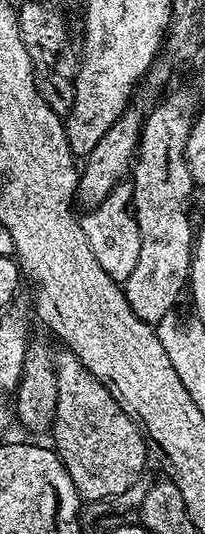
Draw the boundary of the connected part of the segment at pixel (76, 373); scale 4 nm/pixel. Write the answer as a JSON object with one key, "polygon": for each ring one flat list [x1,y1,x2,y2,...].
{"polygon":[[69,349,57,352,54,360,56,381,59,383,59,400,56,401,56,413,52,426,54,433,53,450,57,451,72,485,76,485,78,498,82,501,104,500,124,493,126,489,143,478,142,470,146,467,148,444,134,420,120,409,120,405,108,393,108,389]]}

